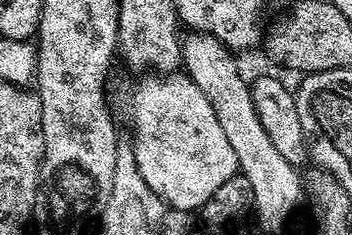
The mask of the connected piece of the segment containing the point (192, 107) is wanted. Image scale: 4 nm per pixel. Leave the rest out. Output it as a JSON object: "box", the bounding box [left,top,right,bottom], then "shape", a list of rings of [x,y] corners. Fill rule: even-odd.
{"box":[131,73,239,212],"shape":[[[151,73],[135,87],[131,95],[131,127],[135,130],[135,160],[141,177],[145,177],[145,185],[155,195],[162,197],[168,208],[179,211],[198,212],[233,177],[239,170],[237,153],[233,153],[221,121],[217,121],[217,113],[213,113],[213,105],[209,105],[209,97],[197,89],[197,85],[186,73],[167,73],[160,77]]]}

